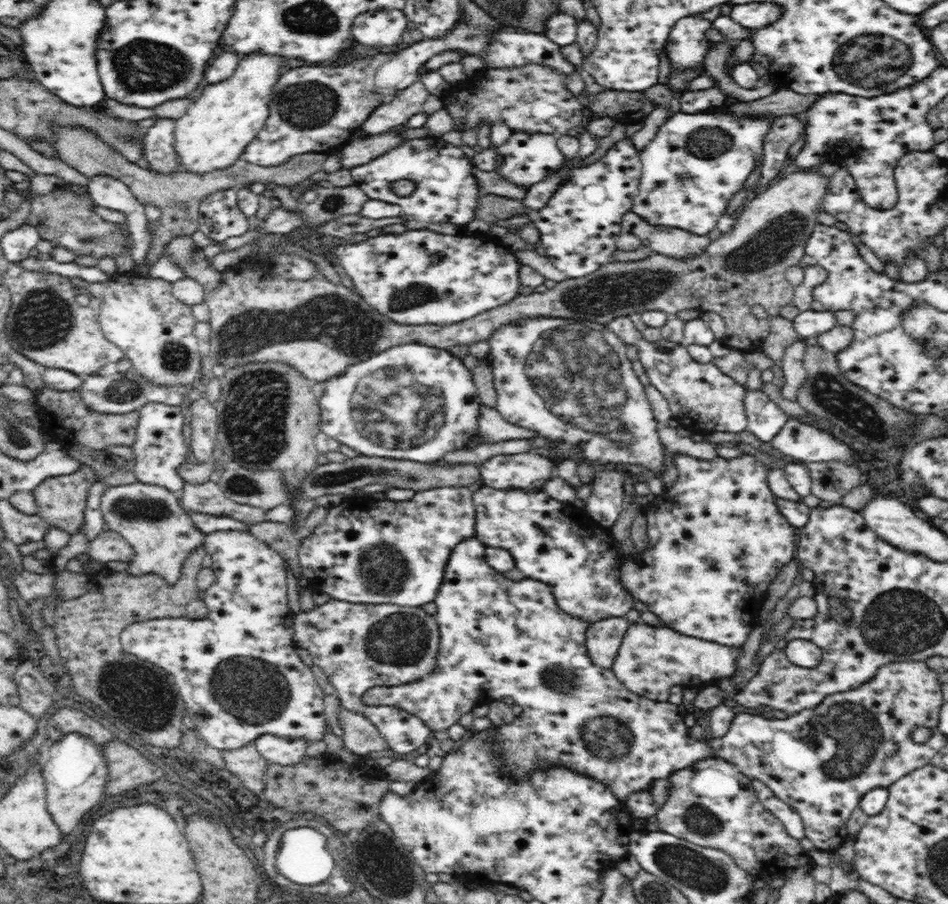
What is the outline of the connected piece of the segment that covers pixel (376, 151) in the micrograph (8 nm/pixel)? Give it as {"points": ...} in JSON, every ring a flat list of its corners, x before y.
{"points":[[400,129,393,130,390,133,364,137,359,141,346,144,340,151,342,158,340,160,342,169,350,171,356,166,368,164,374,158,383,153,404,144,406,140,402,139]]}

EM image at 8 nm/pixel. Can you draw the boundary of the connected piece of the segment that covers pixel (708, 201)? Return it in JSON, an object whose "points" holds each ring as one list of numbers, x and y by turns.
{"points":[[721,107,714,114,696,113,672,114,665,124,660,126,656,137,644,149,639,151,642,163,642,177,636,198,632,198,632,212,644,222,660,227,682,229,697,235,712,232,717,220,726,213,728,200,745,186,747,178,754,172,756,162,763,158,763,145,766,136,773,127,773,120,767,116,735,116]]}

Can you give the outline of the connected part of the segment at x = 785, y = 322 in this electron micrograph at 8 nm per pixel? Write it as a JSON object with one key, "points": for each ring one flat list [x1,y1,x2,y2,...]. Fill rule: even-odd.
{"points":[[761,312,762,318,769,319,769,334,764,338,762,353,776,363,780,363,782,355,788,346,799,340,793,321,780,315,767,318,765,312]]}

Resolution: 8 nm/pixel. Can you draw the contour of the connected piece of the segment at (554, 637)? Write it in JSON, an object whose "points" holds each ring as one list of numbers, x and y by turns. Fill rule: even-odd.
{"points":[[475,536,462,540,460,544,454,546,446,570,444,572,444,582,442,582,441,590,437,593,434,603,438,607,438,611,434,618,437,621,438,629,440,629,440,646,438,650,437,660,438,666,434,672,422,676,416,682,408,684,393,686,393,687,372,687,365,692,363,696,364,704,368,706,389,706,398,707,402,710,412,713,414,716,424,721,425,726,431,731,445,731,453,724,458,723,459,718,466,712,472,711,479,704,488,704,491,701,500,701,500,698,513,698,514,702,523,708,520,715,512,718,512,722,508,722,502,727,492,727,493,737,496,737,500,749,502,749,502,769,506,773,512,773,512,778,516,780,526,779,531,773,531,768,549,767,550,765,564,765,568,769,574,769,582,775,594,777,598,781,602,781,606,787,612,789,612,793,622,801,630,796,633,792,649,790,655,780,659,778,669,778,674,772,682,770,690,764,698,762,698,760,714,757,714,751,711,747,697,739,691,737,690,729,686,727,684,718,686,715,682,705,672,704,669,701,655,701,649,698,642,697,639,694,634,694,627,690,626,686,619,682,618,677,614,674,612,669,600,668,592,663,586,651,586,629,590,626,584,621,580,621,578,617,566,615,558,607,556,598,552,593,552,588,540,580,524,578,521,580,511,580,504,576,504,573,494,570,485,559,485,548]]}

